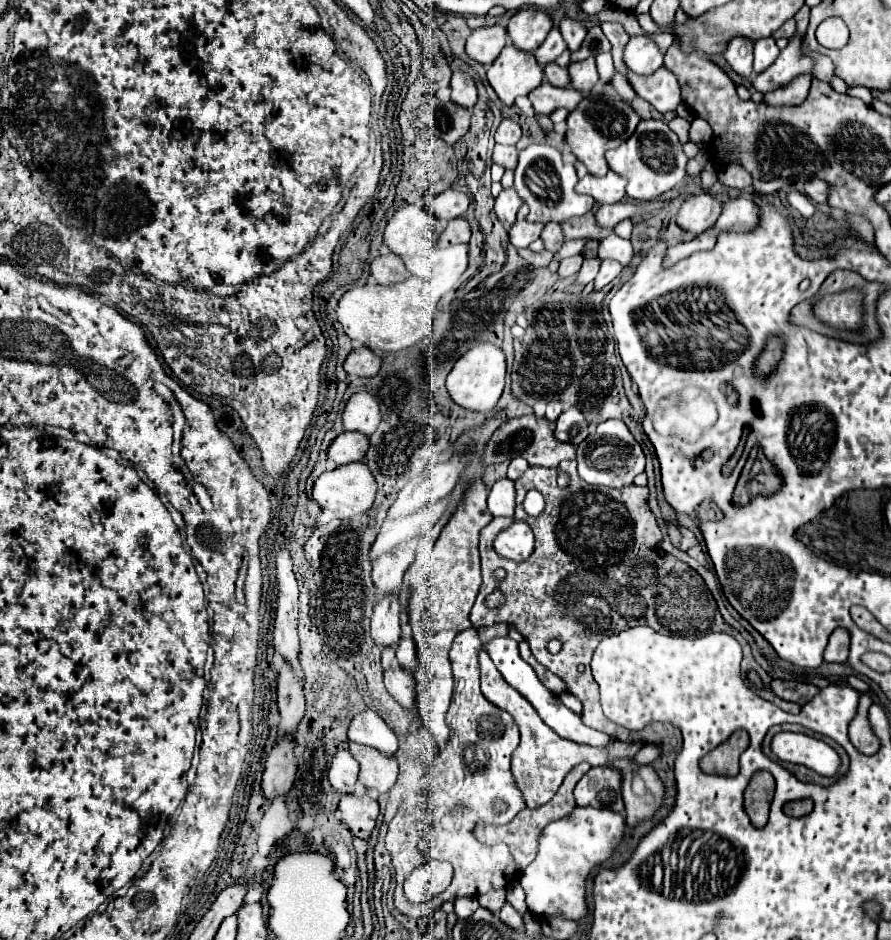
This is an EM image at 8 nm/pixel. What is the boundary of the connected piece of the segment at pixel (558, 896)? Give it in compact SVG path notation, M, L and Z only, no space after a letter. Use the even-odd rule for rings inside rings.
M575 807L571 815L549 823L539 835L537 857L519 879L527 895L529 911L539 919L559 915L579 921L585 917L585 879L595 865L609 859L623 833L625 819L621 813L595 807Z

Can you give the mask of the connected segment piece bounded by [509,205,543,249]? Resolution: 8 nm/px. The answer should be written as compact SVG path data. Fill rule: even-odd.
M523 205L517 213L517 221L511 225L509 229L509 237L511 237L511 243L521 249L521 247L529 247L529 243L533 243L535 239L539 239L541 235L541 229L543 225L541 223L531 223L527 219L527 205Z

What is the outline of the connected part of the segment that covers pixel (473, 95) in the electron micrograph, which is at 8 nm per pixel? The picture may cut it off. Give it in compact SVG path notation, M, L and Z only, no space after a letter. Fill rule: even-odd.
M453 71L451 77L451 101L457 105L463 105L467 109L473 109L477 101L477 87L469 73L465 71Z

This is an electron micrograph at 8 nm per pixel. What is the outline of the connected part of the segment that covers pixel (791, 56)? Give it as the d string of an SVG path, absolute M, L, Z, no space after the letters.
M793 35L789 39L789 45L781 51L777 61L765 69L761 75L753 77L753 87L759 93L771 93L787 83L791 83L795 77L803 75L803 59L799 55L799 35Z

